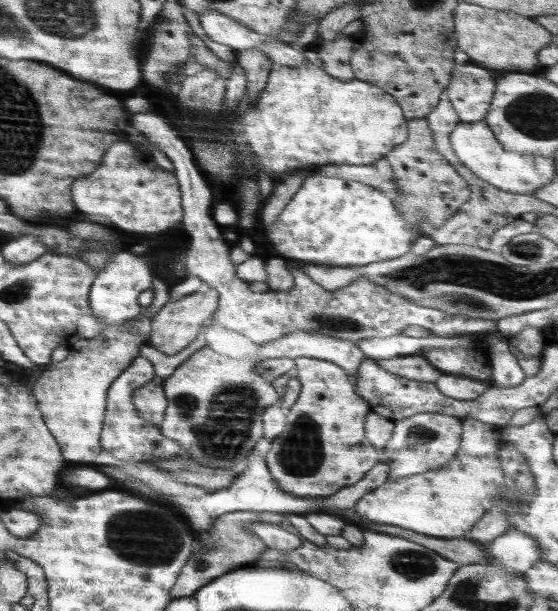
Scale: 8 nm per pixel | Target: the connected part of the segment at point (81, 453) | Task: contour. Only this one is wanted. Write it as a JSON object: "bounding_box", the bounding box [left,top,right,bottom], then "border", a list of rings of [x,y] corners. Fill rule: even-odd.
{"bounding_box":[34,308,151,493],"border":[[[141,308],[141,312],[130,319],[134,323],[134,330],[110,325],[100,335],[80,340],[77,346],[70,347],[64,361],[53,363],[37,373],[39,379],[34,389],[37,406],[44,424],[48,425],[50,433],[60,444],[62,457],[69,462],[62,470],[61,485],[72,491],[97,493],[110,485],[110,477],[98,471],[92,463],[103,450],[99,438],[110,385],[140,356],[140,347],[149,344],[151,319],[144,315],[145,311],[146,308]],[[77,463],[83,465],[76,465]]]}

